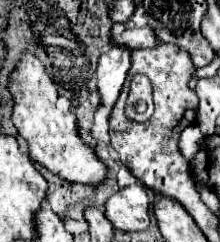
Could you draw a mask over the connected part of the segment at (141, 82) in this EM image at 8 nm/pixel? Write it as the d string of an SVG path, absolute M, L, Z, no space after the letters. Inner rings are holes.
M136 74L130 82L130 96L128 96L128 102L126 102L126 114L132 118L132 120L142 120L145 122L152 116L154 112L154 103L152 97L152 84L148 80L148 76L144 74ZM144 100L147 104L147 110L145 112L136 112L136 104Z

